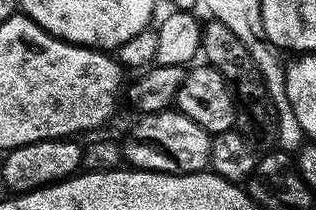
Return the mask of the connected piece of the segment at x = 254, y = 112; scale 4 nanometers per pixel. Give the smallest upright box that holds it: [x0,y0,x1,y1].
[200,20,278,140]

